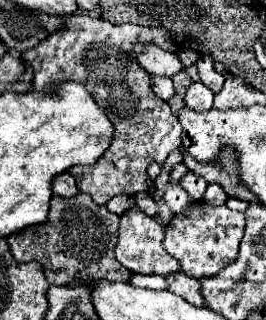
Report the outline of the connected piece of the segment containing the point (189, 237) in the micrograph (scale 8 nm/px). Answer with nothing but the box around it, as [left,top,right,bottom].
[163,201,245,277]

